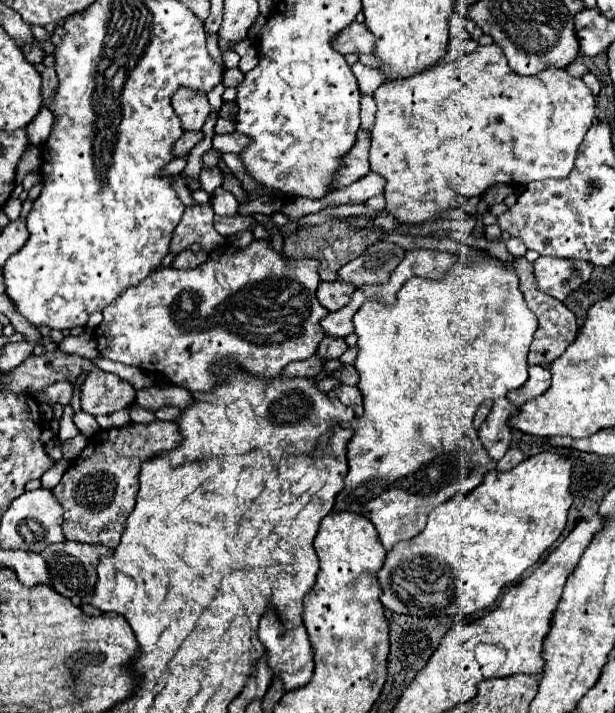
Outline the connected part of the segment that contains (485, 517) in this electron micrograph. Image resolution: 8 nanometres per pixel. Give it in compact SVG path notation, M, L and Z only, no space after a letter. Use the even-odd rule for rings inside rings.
M542 452L522 460L508 472L488 472L484 482L466 496L450 498L428 514L426 528L412 540L396 544L388 554L378 584L382 588L380 602L386 610L408 616L448 616L472 614L494 604L500 590L516 582L526 568L534 566L540 556L558 540L566 526L568 508L572 506L570 494L572 462L554 452ZM452 572L456 574L456 596L452 596Z

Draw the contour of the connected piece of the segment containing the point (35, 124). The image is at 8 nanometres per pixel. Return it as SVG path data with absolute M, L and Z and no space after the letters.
M42 106L40 112L38 112L38 116L26 126L30 144L42 146L48 140L48 134L52 130L52 124L54 124L54 114L46 106Z

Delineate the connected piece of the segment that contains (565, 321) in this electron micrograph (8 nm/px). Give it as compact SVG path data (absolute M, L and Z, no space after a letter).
M518 256L510 262L504 262L508 270L516 272L516 276L520 278L520 290L528 302L528 308L536 314L538 318L538 330L534 334L534 342L530 346L530 354L528 354L528 362L532 364L542 364L542 366L548 366L552 364L558 356L562 356L562 352L568 348L568 344L576 338L578 334L578 324L576 324L576 316L572 310L566 308L564 302L556 302L556 298L548 298L544 292L540 292L536 288L536 282L534 282L534 276L532 276L532 264L524 258L524 256Z

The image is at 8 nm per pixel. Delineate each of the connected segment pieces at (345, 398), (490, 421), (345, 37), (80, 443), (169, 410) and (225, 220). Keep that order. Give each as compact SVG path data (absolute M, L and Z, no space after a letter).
M336 386L328 392L328 398L338 398L344 406L350 406L356 416L362 412L362 394L356 386Z
M508 398L494 400L490 414L486 416L486 420L482 422L482 426L478 430L478 436L484 444L484 448L488 450L490 458L500 460L506 454L506 450L510 446L510 436L512 436L508 420L516 414L518 414L518 408L514 402L508 402Z
M352 22L350 26L346 26L334 40L332 46L334 50L338 50L340 54L362 54L362 52L372 52L374 48L374 34L366 30L364 24L360 22Z
M78 434L74 440L70 440L70 442L62 444L64 458L66 458L66 460L74 460L74 458L76 458L76 456L78 456L78 454L84 450L86 442L88 442L88 438L86 438L86 436L82 436L82 434Z
M164 406L164 408L160 408L160 410L156 412L156 418L158 418L158 420L176 422L176 420L180 418L180 414L182 414L180 408L176 408L176 406Z
M216 216L214 228L224 236L230 238L234 234L240 234L244 230L254 230L258 222L252 216Z

